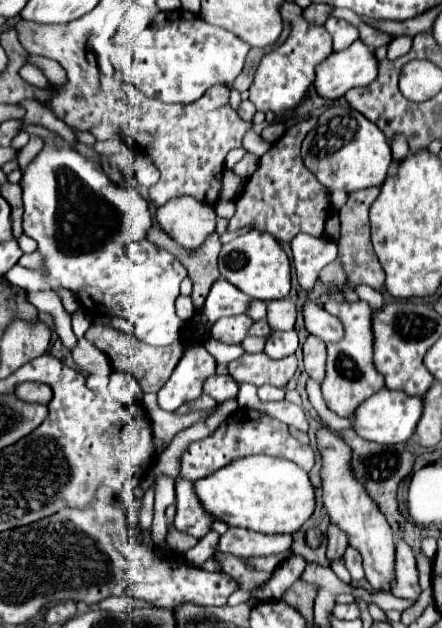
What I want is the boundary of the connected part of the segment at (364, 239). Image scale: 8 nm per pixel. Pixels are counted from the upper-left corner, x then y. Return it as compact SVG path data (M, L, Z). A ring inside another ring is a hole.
M368 187L364 191L354 191L348 197L348 203L340 209L340 223L342 223L342 235L336 241L340 247L340 257L338 261L342 263L344 271L346 271L346 285L350 289L356 289L358 285L368 285L376 291L384 289L384 271L376 259L376 253L372 249L370 243L370 221L368 221L368 211L372 207L372 201L376 201L380 189L378 187Z

